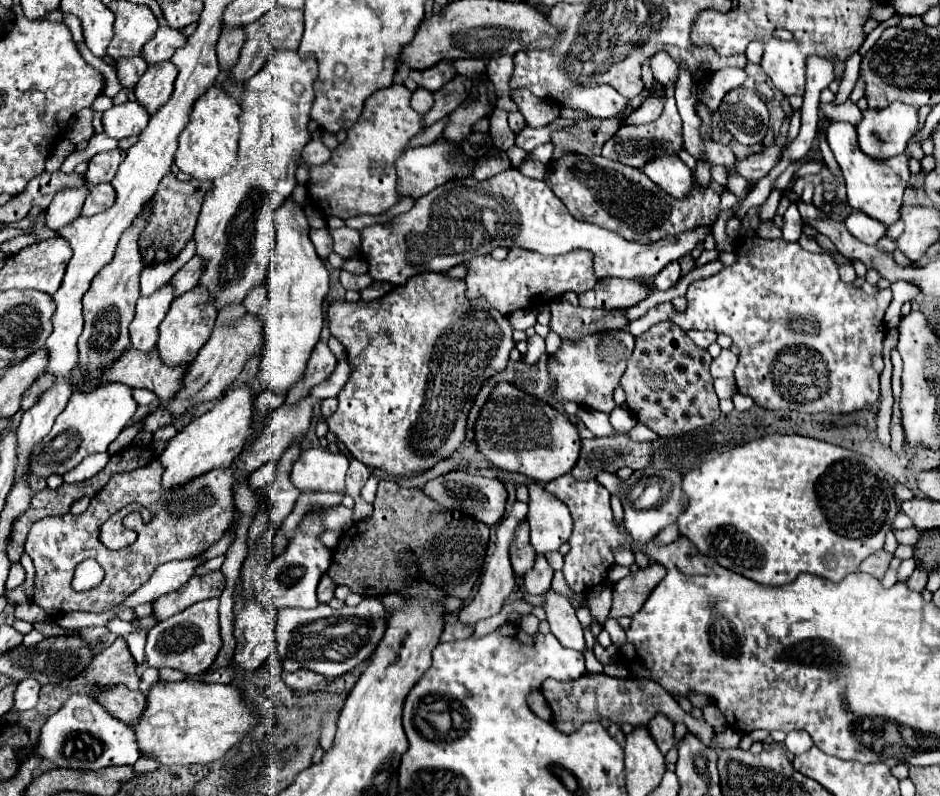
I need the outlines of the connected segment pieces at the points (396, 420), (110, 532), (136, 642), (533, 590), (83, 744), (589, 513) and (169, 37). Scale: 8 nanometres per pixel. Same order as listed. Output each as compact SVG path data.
M423 273L423 275L415 275L413 279L409 279L409 283L405 283L405 287L395 287L393 291L389 291L389 295L385 295L383 299L365 303L365 301L357 301L357 303L347 303L347 301L337 301L329 305L327 311L329 317L329 327L331 333L345 345L349 361L351 361L351 377L345 383L343 391L337 395L339 399L339 407L337 411L329 417L327 421L329 429L345 443L345 447L349 449L349 453L365 463L367 467L375 467L381 469L383 473L391 475L391 477L409 477L409 475L419 475L429 471L435 463L439 463L441 459L447 459L465 439L465 421L467 421L467 413L471 409L471 403L475 399L475 395L481 389L481 383L489 377L493 377L497 371L501 371L507 361L509 361L509 351L513 349L513 329L509 327L509 321L505 315L501 315L499 311L495 311L493 307L487 307L487 311L477 311L473 309L473 305L465 299L465 283L457 281L457 279L449 279L443 277L441 273Z
M131 503L129 507L117 511L115 515L111 515L105 525L101 527L101 543L111 550L119 550L132 544L137 539L137 533L123 527L123 519L129 513L139 513L143 517L143 523L151 521L151 511L143 509L139 503Z
M135 631L135 633L129 633L129 635L123 635L123 639L127 639L127 645L131 649L131 655L135 657L137 663L143 663L143 659L145 659L145 653L143 653L145 637L147 637L145 631Z
M537 555L535 559L535 567L529 571L529 575L523 577L523 587L527 593L537 595L537 593L545 593L551 585L551 577L553 577L553 569L547 563L545 557Z
M77 693L71 695L65 705L45 721L35 753L57 767L91 771L107 765L133 765L141 757L131 727L109 715L93 697Z
M571 473L553 479L543 485L549 493L563 499L573 517L573 533L569 537L571 551L564 556L562 573L567 584L573 589L575 597L585 597L586 590L601 584L606 580L606 571L613 565L613 549L625 547L633 551L631 537L627 535L623 525L617 525L609 505L609 491L593 481L577 481Z
M161 25L161 27L157 29L155 37L153 37L149 43L145 43L141 57L143 57L149 65L161 63L161 61L171 59L173 53L175 53L175 49L185 47L185 43L187 43L187 37L185 37L179 29L171 29L171 27L167 27L167 25Z

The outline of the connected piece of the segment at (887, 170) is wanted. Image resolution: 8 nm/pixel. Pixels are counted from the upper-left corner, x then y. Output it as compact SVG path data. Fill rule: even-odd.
M831 121L825 131L827 131L827 143L829 143L837 163L843 169L849 205L867 213L869 217L885 223L885 225L895 223L899 219L899 209L903 203L903 191L905 191L907 181L909 181L909 167L907 167L909 155L907 155L907 151L899 157L873 159L857 147L855 125L843 123L843 121Z

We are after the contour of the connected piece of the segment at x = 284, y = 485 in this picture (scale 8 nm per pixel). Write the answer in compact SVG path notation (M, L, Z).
M291 447L289 451L285 451L281 461L277 463L275 481L265 489L271 527L279 527L281 525L281 521L291 513L291 509L293 509L297 497L299 497L299 489L295 489L293 483L289 481L291 465L299 459L299 453L301 453L299 447Z

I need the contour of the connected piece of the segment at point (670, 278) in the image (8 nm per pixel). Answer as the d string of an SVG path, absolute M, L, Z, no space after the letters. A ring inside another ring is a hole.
M669 263L669 267L665 267L663 271L659 271L659 275L655 277L655 287L661 291L667 291L669 287L673 287L681 277L681 267L679 263Z

